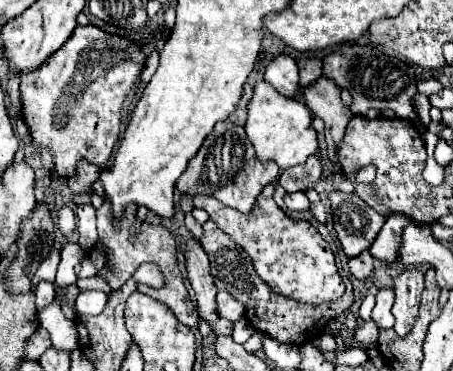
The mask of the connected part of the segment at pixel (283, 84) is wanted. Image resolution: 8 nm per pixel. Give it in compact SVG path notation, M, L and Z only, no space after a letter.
M276 55L266 67L264 79L282 95L294 97L298 91L298 65L290 55Z

